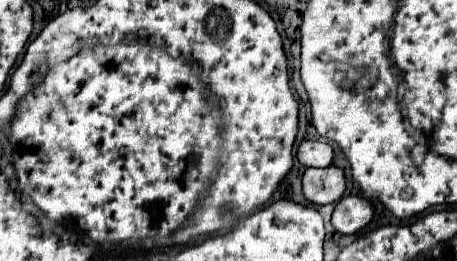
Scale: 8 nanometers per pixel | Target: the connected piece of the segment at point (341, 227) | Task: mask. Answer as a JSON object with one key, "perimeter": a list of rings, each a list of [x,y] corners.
{"perimeter":[[[345,196],[337,202],[331,224],[339,234],[355,234],[373,220],[373,204],[361,196]]]}

